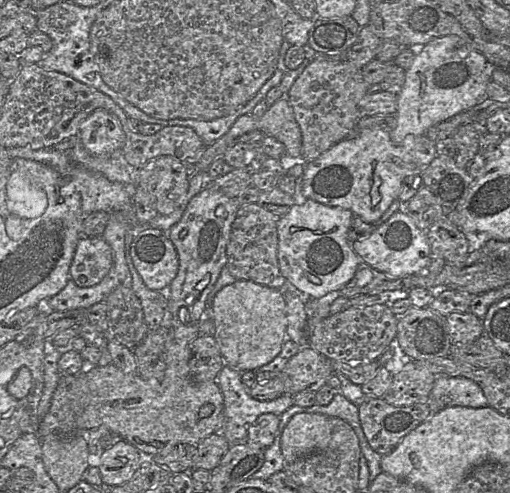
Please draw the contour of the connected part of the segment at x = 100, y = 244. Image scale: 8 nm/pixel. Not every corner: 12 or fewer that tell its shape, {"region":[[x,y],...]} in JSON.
{"region":[[82,237],[70,266],[79,287],[100,283],[113,265],[102,237]]}

